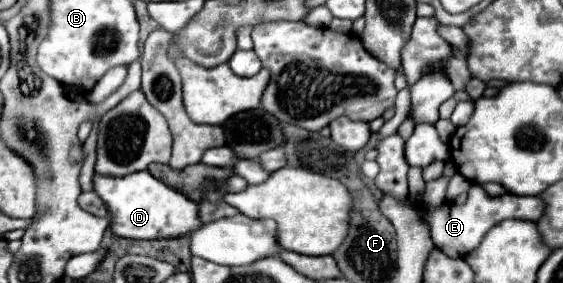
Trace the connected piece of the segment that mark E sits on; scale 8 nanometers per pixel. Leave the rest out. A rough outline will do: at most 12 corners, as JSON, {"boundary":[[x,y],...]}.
{"boundary":[[490,196],[424,208],[438,250],[464,258],[508,218],[544,214],[536,196]]}

